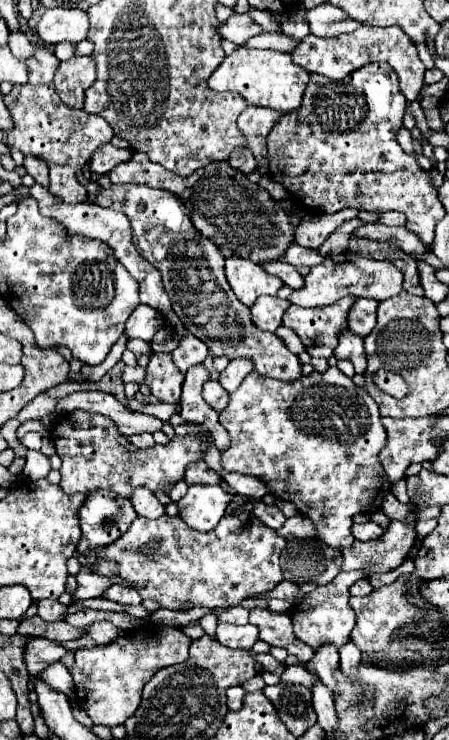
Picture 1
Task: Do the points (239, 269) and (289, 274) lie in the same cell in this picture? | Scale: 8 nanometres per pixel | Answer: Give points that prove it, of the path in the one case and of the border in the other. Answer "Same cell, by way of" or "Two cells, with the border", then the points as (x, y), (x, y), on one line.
Two cells, with the border (262, 265), (262, 267), (269, 274), (272, 274), (273, 276), (278, 276), (284, 282), (284, 285)

